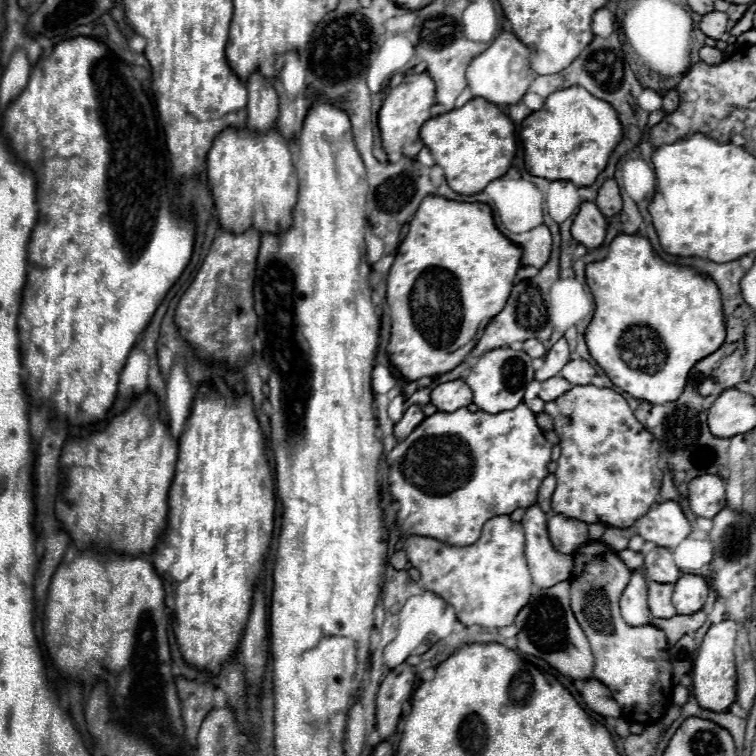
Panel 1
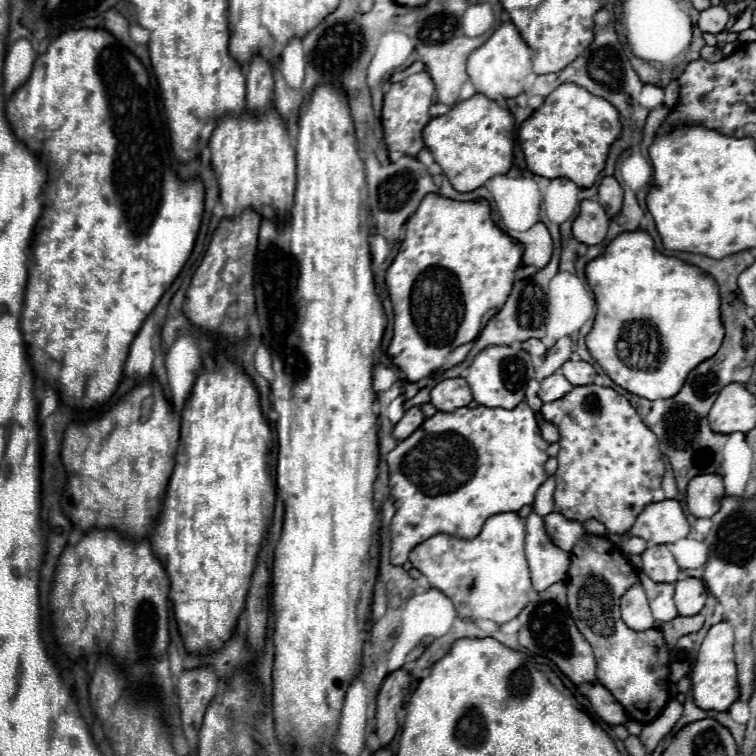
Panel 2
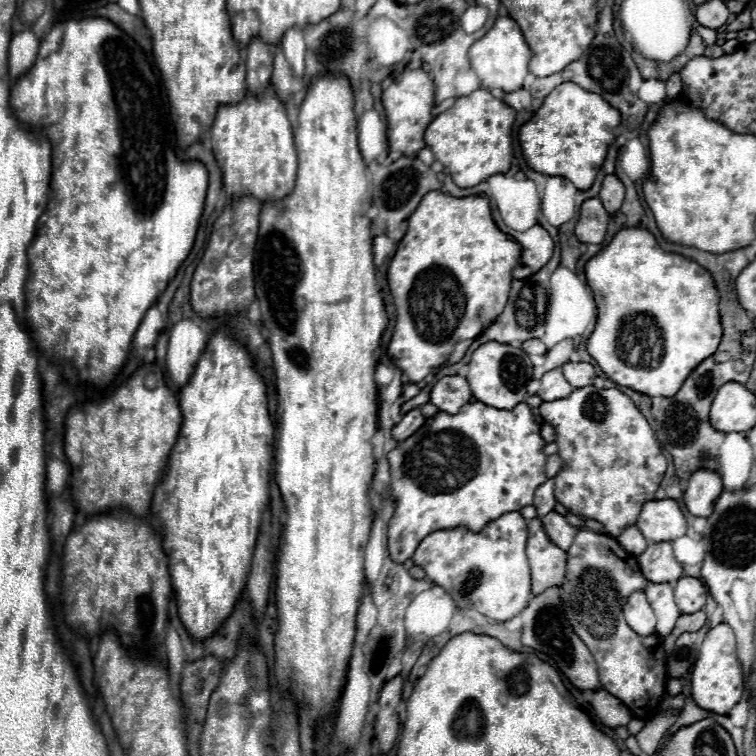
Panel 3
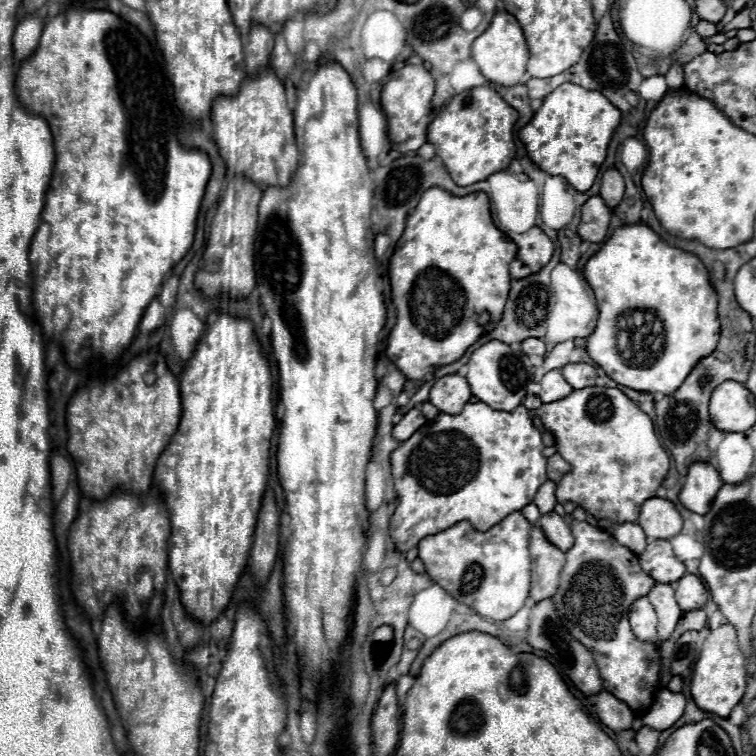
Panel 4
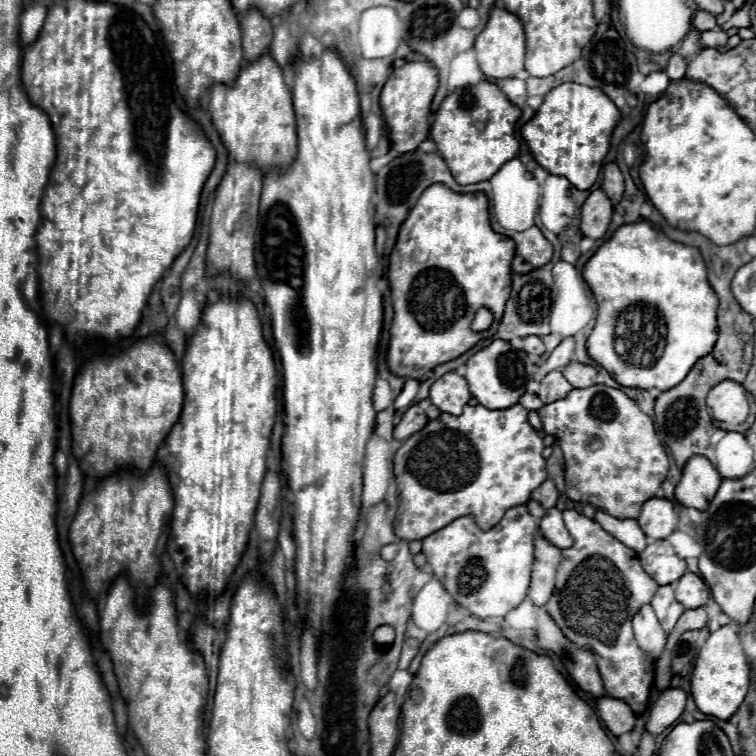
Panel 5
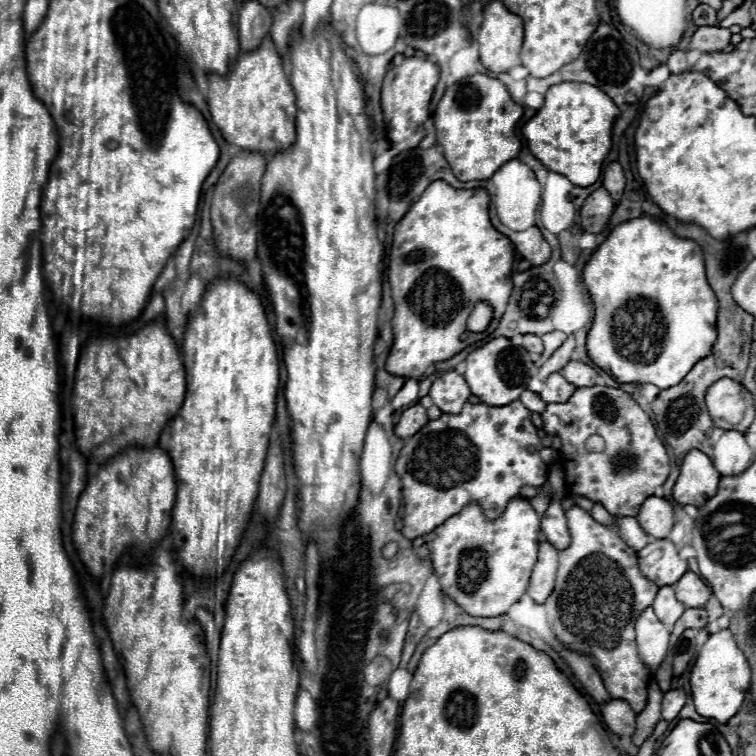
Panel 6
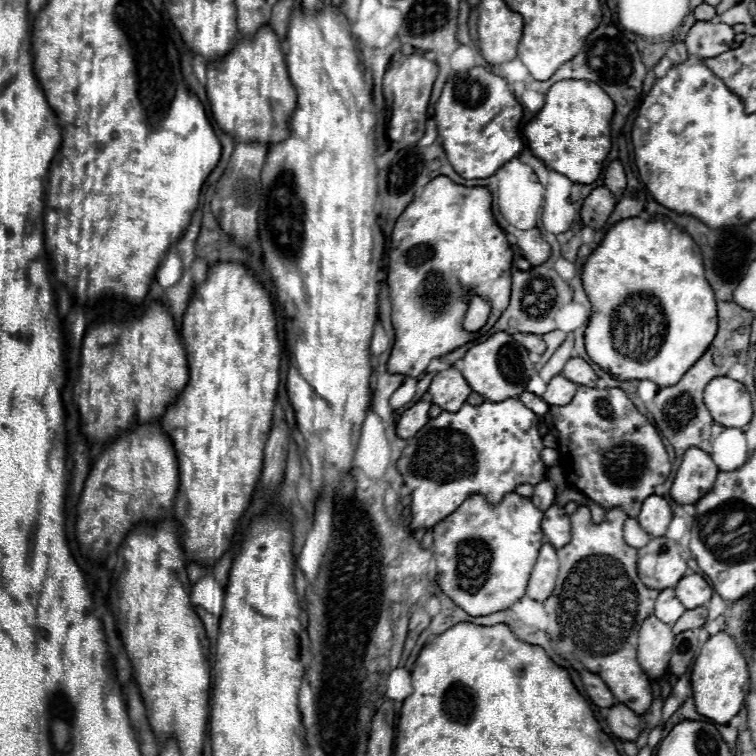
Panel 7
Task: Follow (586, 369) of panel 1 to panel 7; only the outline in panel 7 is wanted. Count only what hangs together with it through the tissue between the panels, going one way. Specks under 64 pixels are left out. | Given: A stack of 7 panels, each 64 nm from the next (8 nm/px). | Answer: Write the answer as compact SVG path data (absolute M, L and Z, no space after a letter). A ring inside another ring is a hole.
M582 358L568 360L562 370L562 376L578 386L588 386L588 388L596 388L596 380L598 380L592 366L588 362L584 362Z

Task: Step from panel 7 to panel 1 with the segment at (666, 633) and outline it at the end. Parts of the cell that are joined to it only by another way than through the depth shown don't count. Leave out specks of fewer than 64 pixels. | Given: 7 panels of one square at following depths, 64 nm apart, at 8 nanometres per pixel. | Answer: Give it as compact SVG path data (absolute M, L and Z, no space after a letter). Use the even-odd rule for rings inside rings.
M644 568L632 570L630 582L620 598L620 610L624 620L630 626L644 626L650 624L650 610L648 610L648 578Z

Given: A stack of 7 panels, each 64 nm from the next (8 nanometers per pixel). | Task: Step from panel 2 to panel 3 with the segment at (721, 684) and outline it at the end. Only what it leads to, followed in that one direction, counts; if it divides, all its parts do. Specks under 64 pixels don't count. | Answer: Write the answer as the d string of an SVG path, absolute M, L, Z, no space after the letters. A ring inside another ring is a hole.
M718 624L706 634L698 660L692 670L692 699L700 708L712 710L716 714L728 714L734 704L738 704L744 690L742 668L736 658L736 640L728 624Z

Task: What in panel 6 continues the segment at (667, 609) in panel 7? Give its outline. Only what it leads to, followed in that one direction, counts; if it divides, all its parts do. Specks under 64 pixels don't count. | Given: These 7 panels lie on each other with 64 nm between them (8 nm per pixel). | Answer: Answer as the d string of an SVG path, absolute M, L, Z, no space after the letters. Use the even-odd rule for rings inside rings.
M662 586L656 594L656 600L652 604L658 620L664 624L664 626L674 626L676 620L684 614L684 604L680 604L674 596L674 588L672 586Z

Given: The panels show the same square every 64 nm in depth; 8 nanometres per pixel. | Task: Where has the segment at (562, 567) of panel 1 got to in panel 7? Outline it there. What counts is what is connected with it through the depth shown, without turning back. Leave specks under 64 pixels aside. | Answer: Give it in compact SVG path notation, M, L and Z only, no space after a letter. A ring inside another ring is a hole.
M542 544L538 562L534 564L534 570L532 570L532 576L530 576L530 582L528 582L526 594L530 598L538 600L538 602L544 602L554 590L556 574L558 574L556 548L550 546L550 544Z

